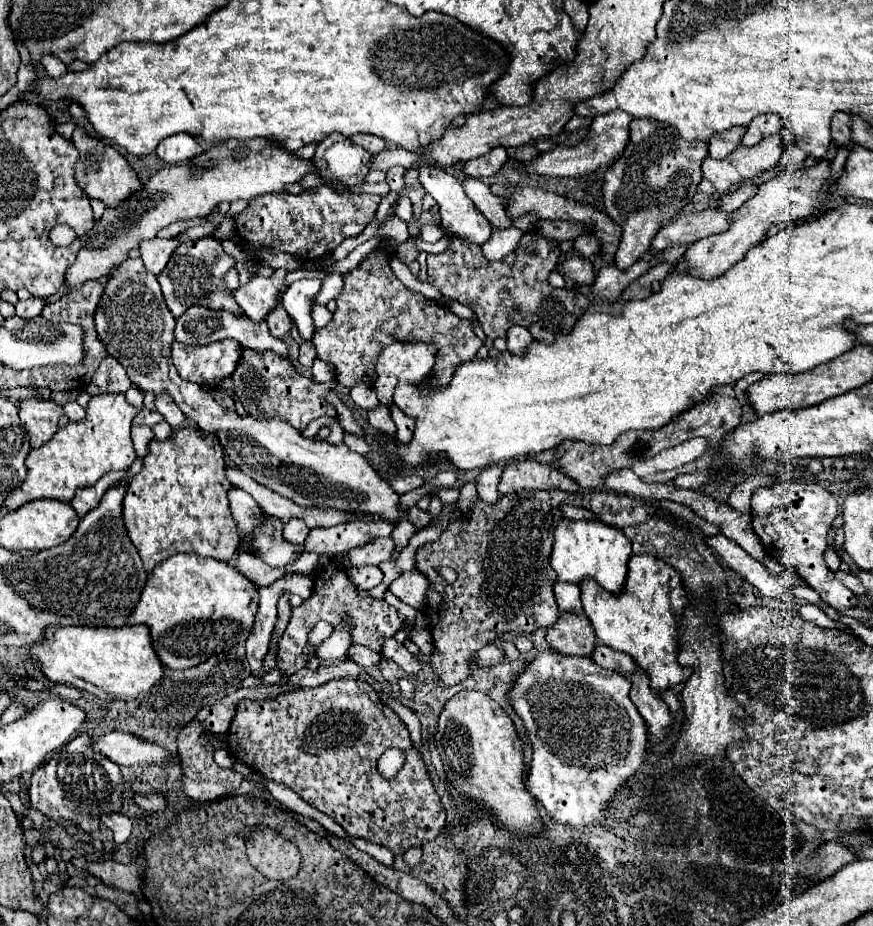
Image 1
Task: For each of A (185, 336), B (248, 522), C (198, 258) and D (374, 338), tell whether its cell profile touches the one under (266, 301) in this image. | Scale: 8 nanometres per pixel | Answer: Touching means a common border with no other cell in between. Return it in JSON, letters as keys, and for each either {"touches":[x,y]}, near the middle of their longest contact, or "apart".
{"A":{"touches":[251,319]},"B":"apart","C":{"touches":[235,303]},"D":"apart"}

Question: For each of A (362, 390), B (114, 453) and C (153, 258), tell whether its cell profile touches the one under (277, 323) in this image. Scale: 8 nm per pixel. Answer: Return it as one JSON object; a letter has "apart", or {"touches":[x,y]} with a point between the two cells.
{"A":"apart","B":"apart","C":"apart"}

